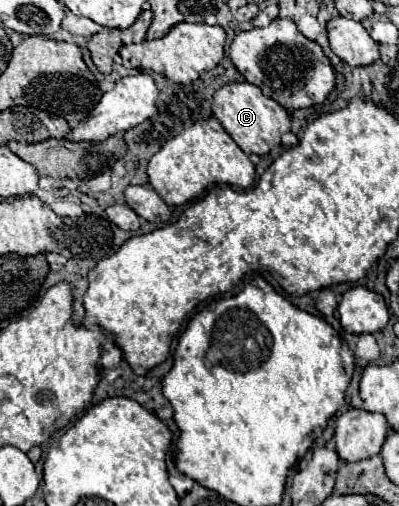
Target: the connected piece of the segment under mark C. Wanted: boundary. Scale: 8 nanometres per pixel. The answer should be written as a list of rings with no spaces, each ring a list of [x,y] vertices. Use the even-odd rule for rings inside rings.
[[[230,82],[224,84],[212,102],[212,112],[230,138],[246,152],[246,154],[268,154],[276,144],[280,144],[280,136],[290,130],[288,112],[272,98],[264,96],[258,86],[250,82]]]

